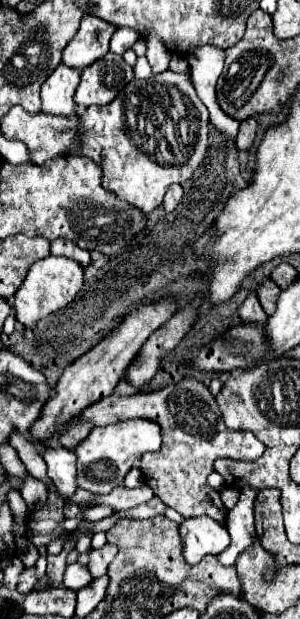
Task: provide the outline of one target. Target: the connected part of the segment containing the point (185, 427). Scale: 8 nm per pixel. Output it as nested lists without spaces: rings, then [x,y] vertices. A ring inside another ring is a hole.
[[[181,380],[181,382],[175,382],[175,384],[169,384],[169,386],[165,386],[165,388],[161,388],[161,390],[157,390],[157,392],[137,392],[137,394],[133,394],[133,396],[115,396],[115,394],[111,394],[111,396],[107,396],[107,398],[103,398],[103,400],[99,400],[99,402],[95,402],[95,404],[91,404],[89,408],[85,408],[79,416],[75,416],[75,418],[71,418],[63,428],[61,428],[61,432],[65,430],[65,428],[69,428],[69,426],[73,426],[73,424],[81,424],[81,422],[93,422],[93,426],[105,426],[105,424],[113,424],[113,422],[119,422],[119,420],[125,420],[125,418],[149,418],[149,420],[155,420],[159,426],[161,426],[161,430],[163,430],[163,446],[161,446],[161,450],[159,452],[149,452],[149,454],[145,454],[143,458],[141,458],[141,470],[143,470],[143,474],[145,474],[145,482],[151,486],[151,490],[155,492],[155,496],[159,496],[169,508],[175,508],[179,514],[183,514],[185,518],[191,518],[191,516],[211,516],[211,518],[215,518],[217,522],[221,522],[221,524],[225,524],[225,514],[227,514],[227,510],[225,510],[225,506],[223,506],[223,502],[221,502],[221,498],[219,498],[219,492],[217,490],[211,490],[209,486],[207,486],[207,476],[213,472],[213,462],[217,460],[217,458],[235,458],[235,460],[257,460],[257,458],[261,458],[261,454],[265,452],[265,444],[261,442],[261,440],[257,440],[257,436],[255,434],[249,434],[249,432],[235,432],[235,430],[227,430],[227,426],[225,426],[225,422],[223,422],[223,418],[221,418],[221,410],[219,410],[219,406],[217,406],[217,402],[215,402],[215,398],[213,398],[213,394],[209,392],[209,388],[203,384],[203,382],[197,382],[197,380]]]

